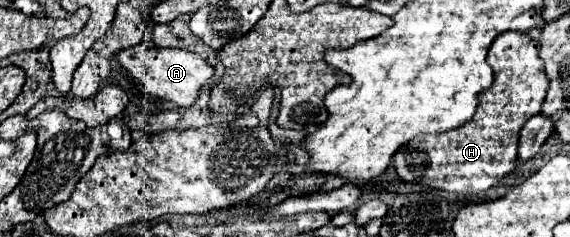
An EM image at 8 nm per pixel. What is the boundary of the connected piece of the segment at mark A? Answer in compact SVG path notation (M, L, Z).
M146 35L138 45L122 49L116 59L144 86L147 95L172 101L180 107L190 107L198 99L200 87L214 75L214 67L208 65L200 55L184 49L158 49L150 43L150 35Z

